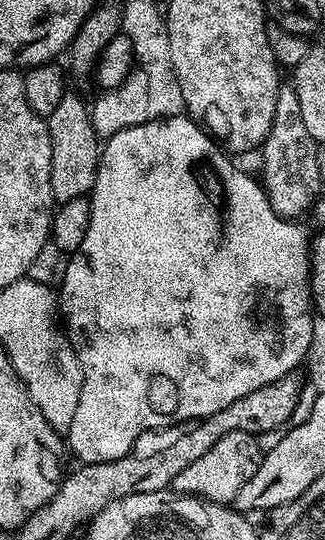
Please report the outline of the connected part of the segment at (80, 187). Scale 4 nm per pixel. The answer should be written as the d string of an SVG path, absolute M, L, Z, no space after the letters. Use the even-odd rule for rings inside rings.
M74 93L60 97L60 105L56 105L46 119L46 128L52 141L52 193L55 200L64 204L89 196L98 172L100 140L92 125L88 103Z

